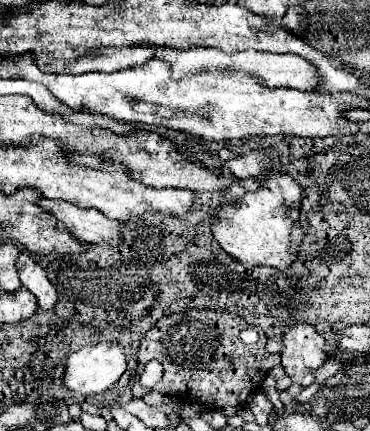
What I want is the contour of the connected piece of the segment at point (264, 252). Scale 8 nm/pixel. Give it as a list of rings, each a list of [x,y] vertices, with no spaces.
[[[189,150],[189,156],[205,162],[215,170],[229,172],[235,178],[261,178],[261,190],[249,192],[237,206],[221,206],[217,222],[213,224],[213,236],[221,244],[221,248],[241,262],[245,268],[255,266],[273,266],[279,270],[287,270],[299,256],[299,248],[303,244],[305,232],[299,224],[301,210],[301,188],[299,184],[285,174],[277,162],[273,162],[265,150],[253,150],[247,156],[233,158],[223,162],[217,156],[211,156],[203,150]]]

